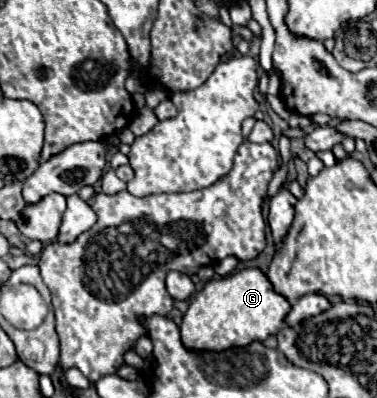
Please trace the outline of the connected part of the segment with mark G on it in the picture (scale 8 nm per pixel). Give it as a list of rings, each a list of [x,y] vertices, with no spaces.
[[[246,268],[230,276],[206,282],[206,288],[202,288],[192,298],[180,324],[182,344],[188,350],[222,352],[228,348],[248,346],[256,340],[264,342],[268,336],[278,332],[288,312],[288,300],[274,292],[270,280],[258,268]]]

